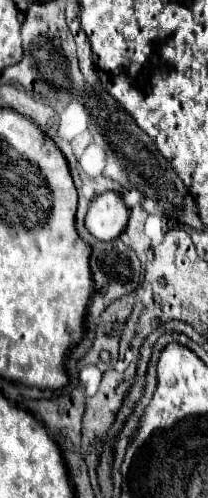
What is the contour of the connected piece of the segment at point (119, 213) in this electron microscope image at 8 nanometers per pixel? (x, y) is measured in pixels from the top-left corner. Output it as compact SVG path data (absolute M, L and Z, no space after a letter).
M107 191L97 195L85 215L87 231L99 241L113 241L121 235L129 219L127 205L119 193Z

